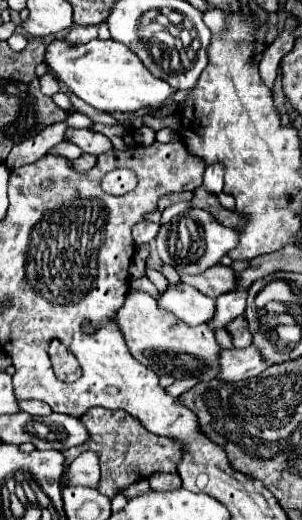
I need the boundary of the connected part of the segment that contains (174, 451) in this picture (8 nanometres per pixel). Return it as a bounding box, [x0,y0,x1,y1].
[65,407,183,497]

